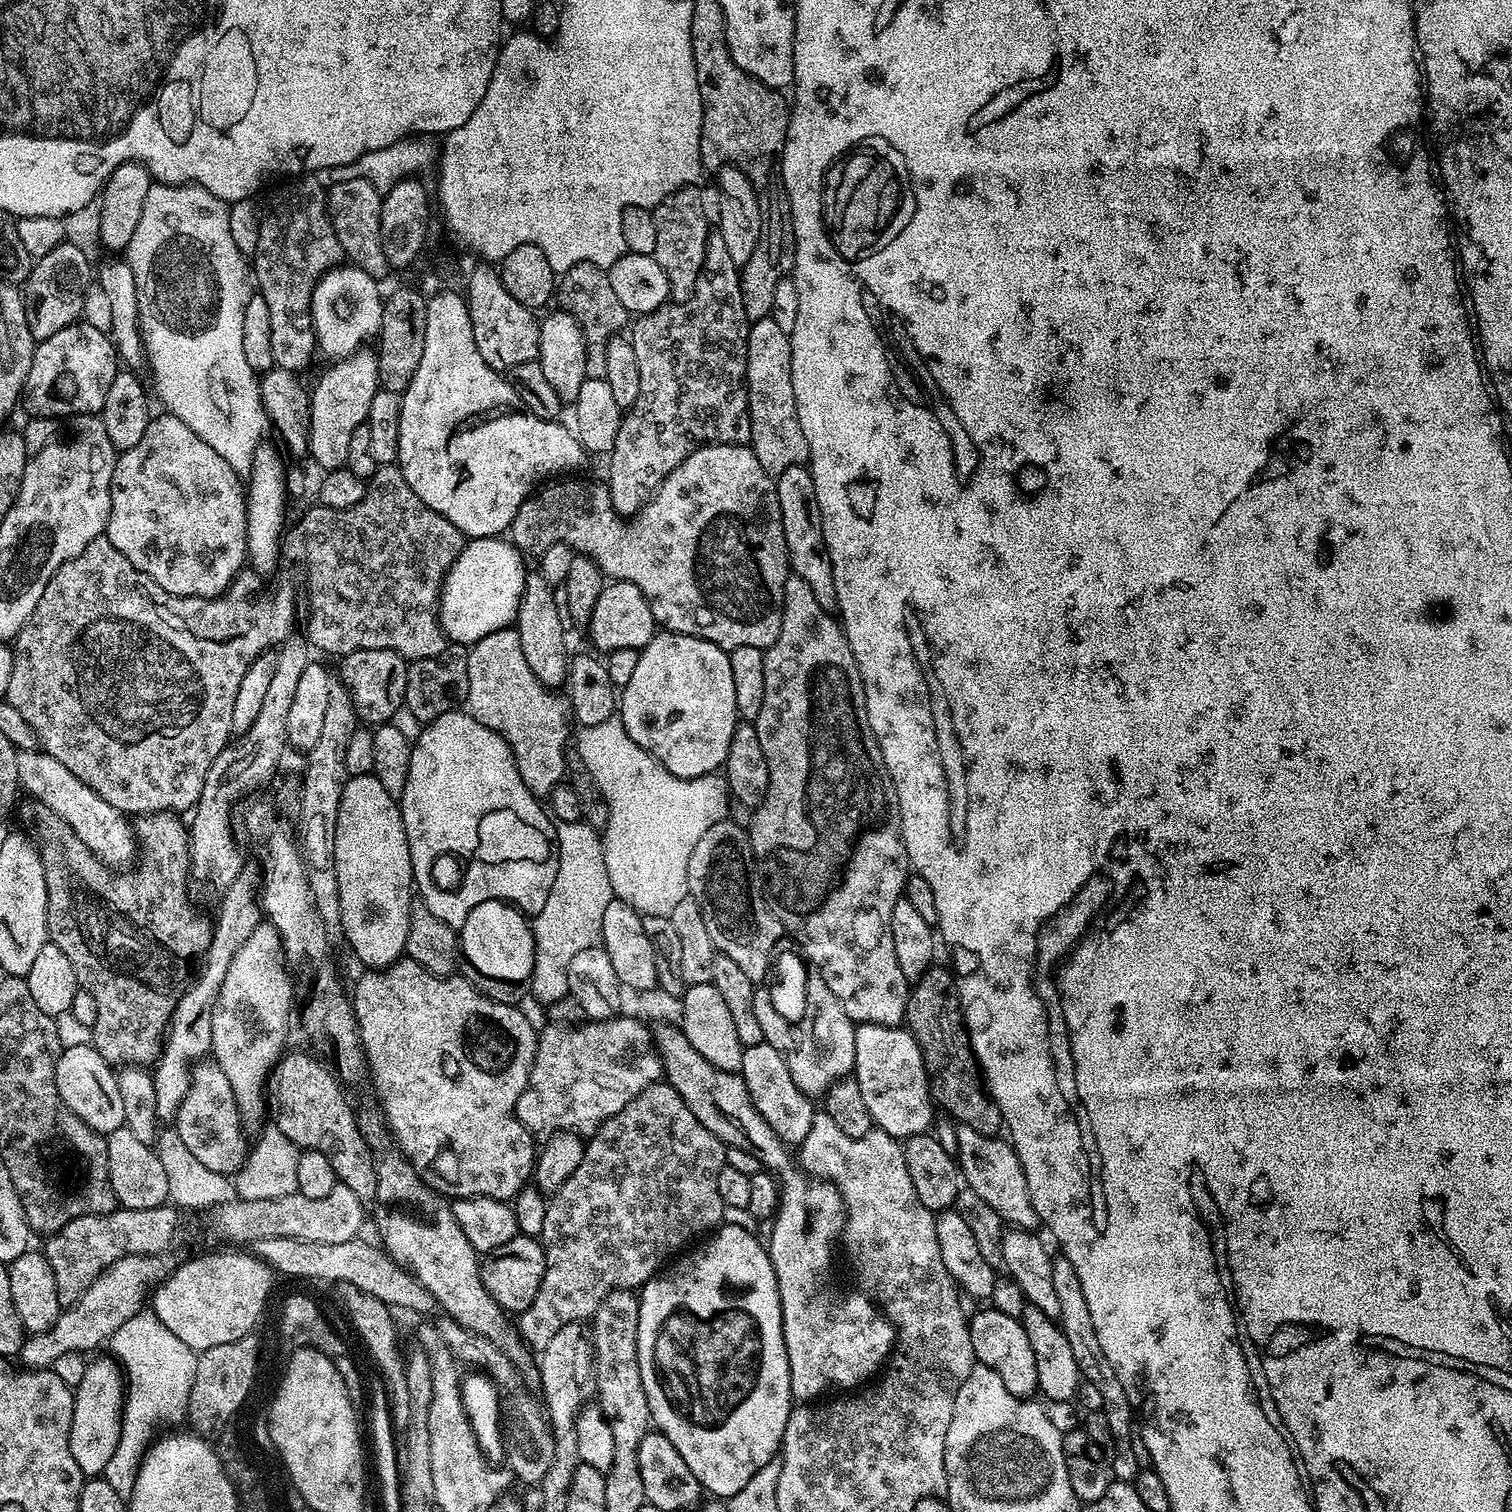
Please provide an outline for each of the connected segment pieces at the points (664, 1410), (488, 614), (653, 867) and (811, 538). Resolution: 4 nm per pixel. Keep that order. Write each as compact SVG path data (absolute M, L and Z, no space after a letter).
M727 1224L717 1227L703 1241L705 1244L701 1248L693 1247L691 1249L693 1252L689 1256L681 1255L671 1265L672 1269L669 1267L647 1280L638 1292L640 1297L638 1370L642 1370L642 1386L646 1390L646 1402L650 1406L652 1424L655 1431L670 1438L670 1442L674 1442L674 1450L682 1454L682 1462L690 1466L690 1474L698 1478L701 1489L716 1498L727 1498L738 1494L738 1490L742 1490L742 1486L746 1486L746 1482L750 1482L750 1478L754 1478L754 1474L758 1474L758 1470L762 1470L766 1462L777 1459L784 1442L786 1422L794 1407L790 1390L790 1366L786 1358L786 1342L782 1334L782 1310L778 1298L778 1284L774 1278L767 1247L762 1243L761 1237L759 1240L754 1233L747 1232L742 1225Z
M481 536L465 543L464 549L444 575L444 585L440 587L440 628L451 643L465 646L477 644L479 640L486 638L486 634L494 634L494 630L507 628L515 621L526 575L523 559L525 557L520 549L504 538Z
M619 715L606 718L599 726L586 726L574 736L574 747L586 762L590 778L602 790L602 798L608 807L608 824L602 829L606 874L610 874L610 886L615 899L626 902L641 916L671 917L674 906L689 896L686 882L686 862L694 850L694 842L718 822L729 819L730 793L728 781L723 775L713 774L698 778L678 778L667 772L649 752L642 750L628 734Z
M795 464L781 476L775 477L775 482L778 506L782 510L782 526L786 534L791 571L800 576L802 582L810 585L814 598L818 598L822 607L835 609L834 570L830 562L830 554L826 550L826 538L822 534L822 518L818 510L818 498L814 494L812 473L804 464Z

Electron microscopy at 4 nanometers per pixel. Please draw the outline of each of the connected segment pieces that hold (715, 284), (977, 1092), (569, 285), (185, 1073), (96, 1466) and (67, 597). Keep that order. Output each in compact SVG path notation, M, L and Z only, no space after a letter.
M719 230L713 231L708 238L708 253L704 259L704 268L698 274L698 282L692 288L692 296L686 302L677 304L669 302L663 304L658 310L647 312L645 316L639 317L631 325L630 339L634 346L634 358L638 366L638 402L623 413L620 425L618 426L618 438L614 438L608 460L608 480L606 487L610 494L610 502L618 515L631 518L646 501L652 498L660 488L660 483L680 465L683 460L701 444L748 444L751 441L750 414L748 413L748 329L750 321L746 310L742 306L742 290L740 289L740 268L731 261L730 253L727 250L726 242Z
M947 967L944 968L928 968L926 974L922 974L911 985L904 1015L906 1027L922 1050L922 1062L928 1075L928 1090L935 1107L941 1113L951 1116L957 1124L978 1130L978 1134L1000 1136L1004 1119L988 1092L984 1074L972 1052L955 975Z
M578 262L578 266L570 266L560 277L554 293L554 300L563 311L571 314L578 322L578 326L584 335L586 342L586 374L590 380L602 380L606 374L606 346L612 336L621 335L629 327L630 314L626 306L622 306L622 301L614 295L614 289L610 286L610 278L607 271L590 262Z
M248 870L241 871L240 877L231 886L223 889L220 909L214 915L212 925L212 941L204 951L204 959L189 983L188 989L180 995L172 1016L168 1019L166 1035L162 1041L160 1055L157 1056L151 1075L155 1093L157 1118L160 1122L172 1122L176 1119L178 1106L182 1106L182 1098L192 1085L192 1065L205 1059L212 1051L210 1038L210 1018L212 1004L216 1001L218 990L222 986L222 978L230 966L230 958L246 942L246 938L258 923L258 880Z
M115 1359L92 1360L82 1374L82 1382L74 1389L74 1416L70 1422L70 1454L78 1462L81 1473L96 1478L103 1473L120 1436L120 1413L124 1411L126 1380Z
M107 535L94 538L94 542L90 542L90 546L86 546L86 550L82 550L82 554L78 554L74 558L64 561L62 566L58 566L58 570L52 575L50 582L46 582L46 590L42 590L42 598L38 598L38 602L34 606L34 614L30 614L30 618L24 623L22 630L14 637L12 669L10 670L10 682L8 683L8 695L6 697L8 704L14 706L14 710L18 710L18 714L22 714L22 718L26 718L26 722L30 722L39 747L43 751L50 753L54 758L58 758L59 762L62 762L62 765L66 766L67 770L70 770L75 777L80 778L86 786L90 786L90 789L96 791L102 798L106 798L106 802L110 802L110 806L114 806L119 812L131 814L133 817L142 816L150 812L184 814L184 811L186 811L185 813L187 813L189 810L195 809L198 798L202 794L202 782L206 782L206 770L210 770L210 762L214 762L214 758L218 758L220 751L230 743L230 737L233 735L234 698L238 695L238 686L242 682L242 677L245 676L246 670L261 653L275 649L283 644L294 630L292 628L292 611L295 610L296 604L292 601L291 594L284 588L278 589L277 592L264 592L264 584L260 580L263 579L252 567L248 566L232 579L232 584L223 596L216 596L213 600L210 598L198 598L197 596L175 596L166 590L162 590L162 586L158 586L158 582L154 582L146 574L142 574L142 570L130 566L130 562L126 562L126 558L122 558L122 554L118 550L114 550L114 546L108 541Z

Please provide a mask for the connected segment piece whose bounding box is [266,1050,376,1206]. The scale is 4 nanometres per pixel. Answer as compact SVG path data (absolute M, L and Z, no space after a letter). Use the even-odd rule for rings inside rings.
M285 1051L272 1067L270 1075L268 1075L266 1112L271 1123L290 1142L296 1144L296 1147L300 1150L307 1149L310 1146L314 1150L318 1150L318 1154L323 1154L329 1160L330 1166L334 1166L337 1181L350 1186L350 1190L354 1190L354 1194L358 1197L358 1202L368 1206L376 1199L376 1161L374 1152L373 1149L369 1148L364 1140L364 1135L360 1132L360 1127L356 1122L357 1113L354 1108L352 1112L351 1106L348 1105L341 1081L329 1069L328 1072L314 1057L307 1056L304 1052Z

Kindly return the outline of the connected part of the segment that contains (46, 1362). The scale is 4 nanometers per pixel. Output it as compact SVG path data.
M153 1254L151 1256L124 1256L121 1260L116 1260L105 1268L100 1276L89 1286L83 1294L73 1302L67 1305L61 1311L60 1316L54 1322L54 1326L50 1326L50 1330L45 1332L33 1332L25 1339L24 1344L20 1347L18 1360L21 1360L23 1367L28 1370L38 1368L51 1368L61 1354L67 1352L83 1352L91 1353L91 1348L96 1348L100 1343L102 1345L108 1342L114 1334L114 1330L118 1330L118 1326L122 1326L122 1322L126 1322L126 1318L134 1318L134 1314L142 1311L146 1304L146 1292L144 1296L144 1283L149 1286L155 1285L164 1279L174 1267L174 1260L171 1260L168 1254Z

